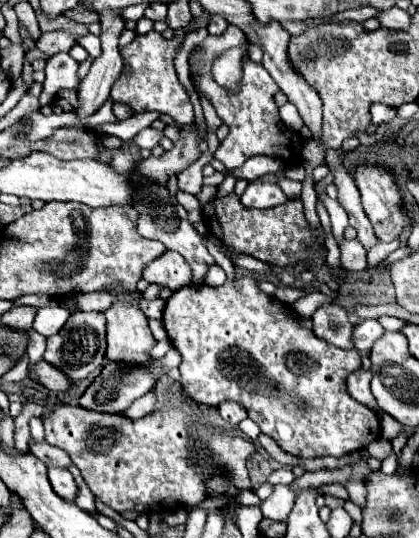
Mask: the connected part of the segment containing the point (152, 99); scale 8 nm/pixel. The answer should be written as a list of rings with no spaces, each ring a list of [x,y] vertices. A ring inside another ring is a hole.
[[[158,32],[136,34],[136,38],[122,48],[122,58],[130,64],[130,72],[122,74],[112,86],[112,98],[116,102],[128,104],[134,112],[160,112],[168,114],[176,124],[192,124],[194,122],[194,108],[186,88],[180,84],[174,58],[182,46],[184,38],[174,36],[172,40],[162,38]]]

